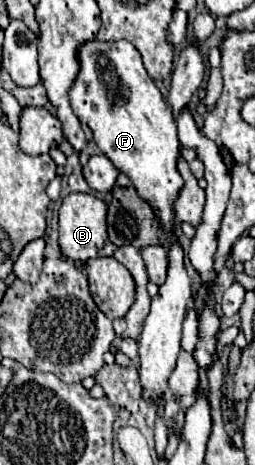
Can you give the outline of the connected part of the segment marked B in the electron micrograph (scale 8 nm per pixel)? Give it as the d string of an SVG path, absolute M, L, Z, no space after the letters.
M71 193L63 199L63 205L59 209L59 245L61 253L71 261L89 261L91 257L99 255L99 249L103 247L107 239L107 205L97 199L95 195L85 193Z

